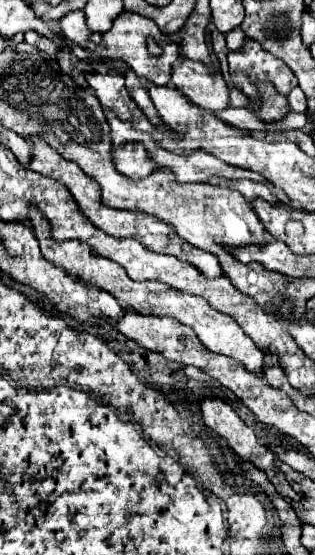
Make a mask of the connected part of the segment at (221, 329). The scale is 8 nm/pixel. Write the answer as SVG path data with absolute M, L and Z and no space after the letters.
M30 207L30 223L32 223L32 229L40 241L40 249L42 249L42 255L66 269L68 273L72 275L80 275L80 279L92 283L92 285L98 285L100 289L108 291L110 295L114 295L124 307L130 307L134 309L136 313L140 315L154 315L154 317L174 317L178 319L180 323L192 327L198 335L198 339L202 341L202 345L214 353L222 353L226 357L232 357L236 361L240 361L248 371L256 371L256 373L262 373L262 359L264 359L264 353L254 345L254 341L240 329L240 325L226 313L220 313L216 311L210 303L206 303L204 297L198 297L198 295L188 295L188 293L182 293L182 291L176 291L174 287L166 285L166 283L160 283L160 281L132 281L126 271L106 259L106 257L100 257L100 255L94 255L92 253L92 247L86 247L86 243L80 243L80 241L64 241L64 243L56 243L52 239L52 231L50 231L50 225L48 225L48 219L44 219L44 215L36 209L36 207Z

